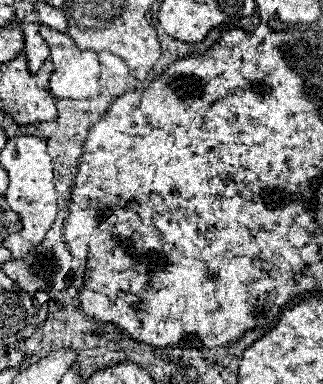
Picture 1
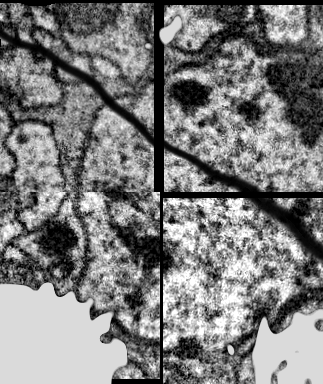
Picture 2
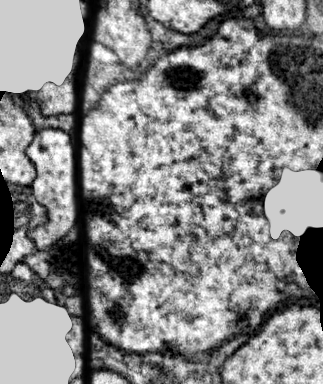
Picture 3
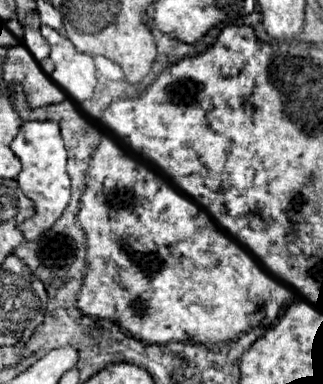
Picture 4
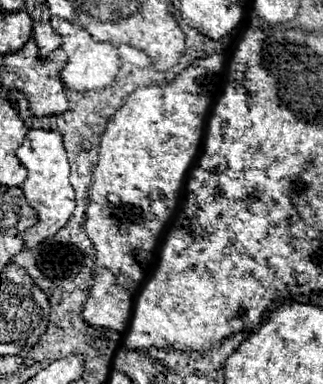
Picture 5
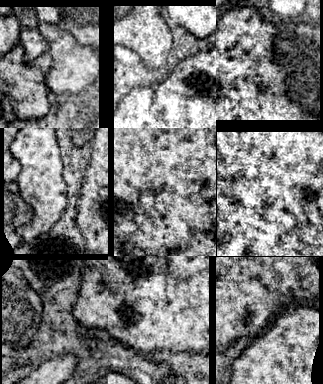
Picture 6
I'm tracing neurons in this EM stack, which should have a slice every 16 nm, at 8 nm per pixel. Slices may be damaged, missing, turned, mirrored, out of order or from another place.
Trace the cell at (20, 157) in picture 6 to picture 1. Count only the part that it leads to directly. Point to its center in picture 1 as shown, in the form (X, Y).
(31, 194)

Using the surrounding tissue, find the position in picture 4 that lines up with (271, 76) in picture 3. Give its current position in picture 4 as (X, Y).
(268, 86)

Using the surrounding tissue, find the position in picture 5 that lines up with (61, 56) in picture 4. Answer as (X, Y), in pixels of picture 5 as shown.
(75, 47)

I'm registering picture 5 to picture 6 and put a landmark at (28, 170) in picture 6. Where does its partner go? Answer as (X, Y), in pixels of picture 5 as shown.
(35, 175)

